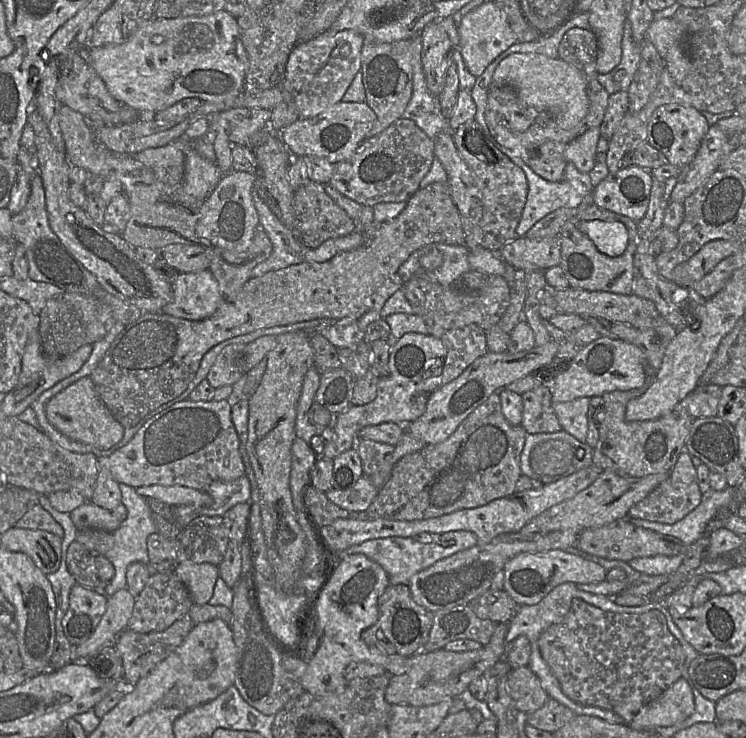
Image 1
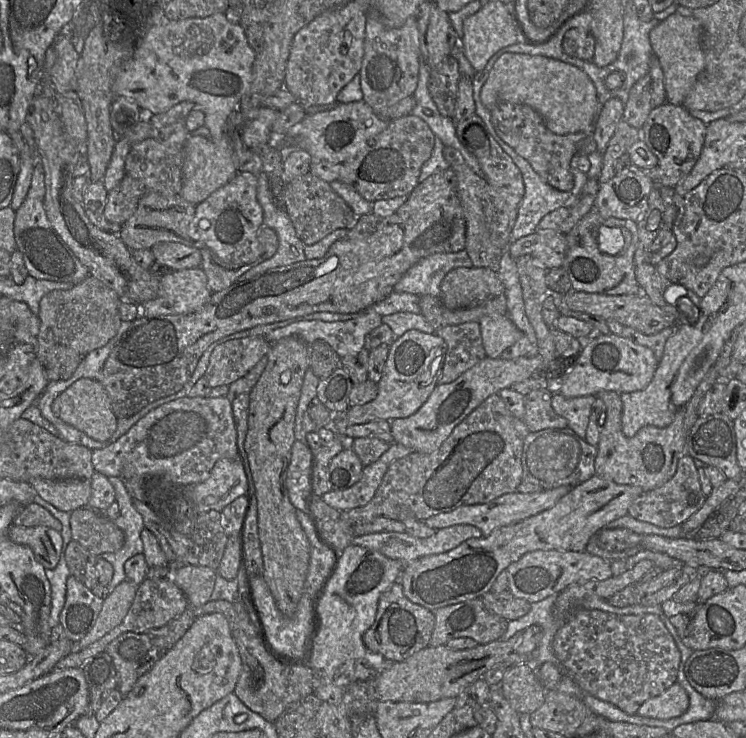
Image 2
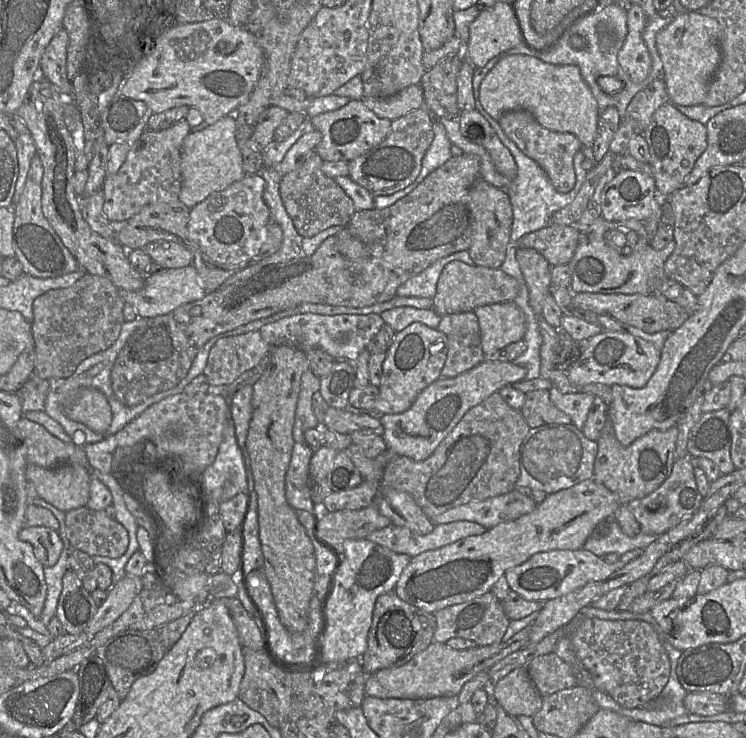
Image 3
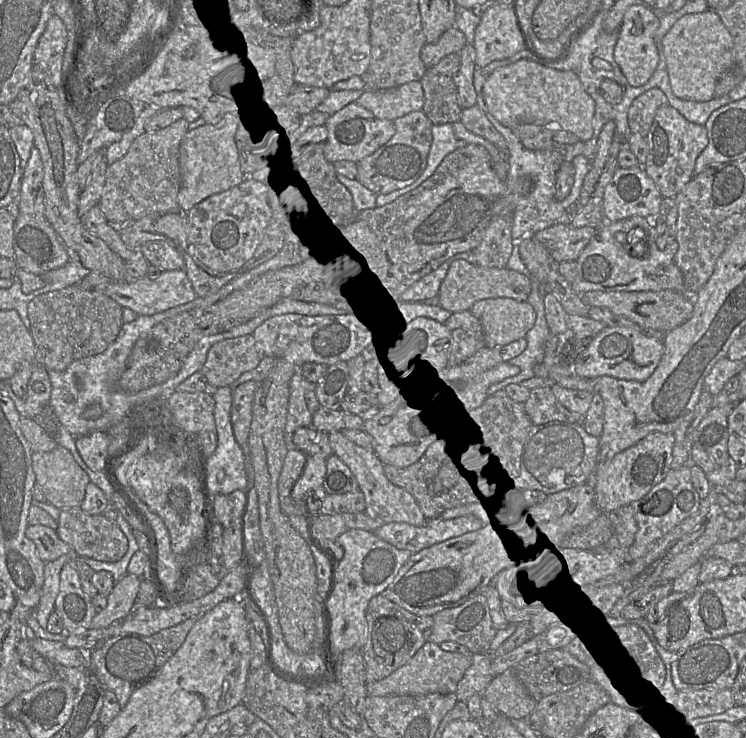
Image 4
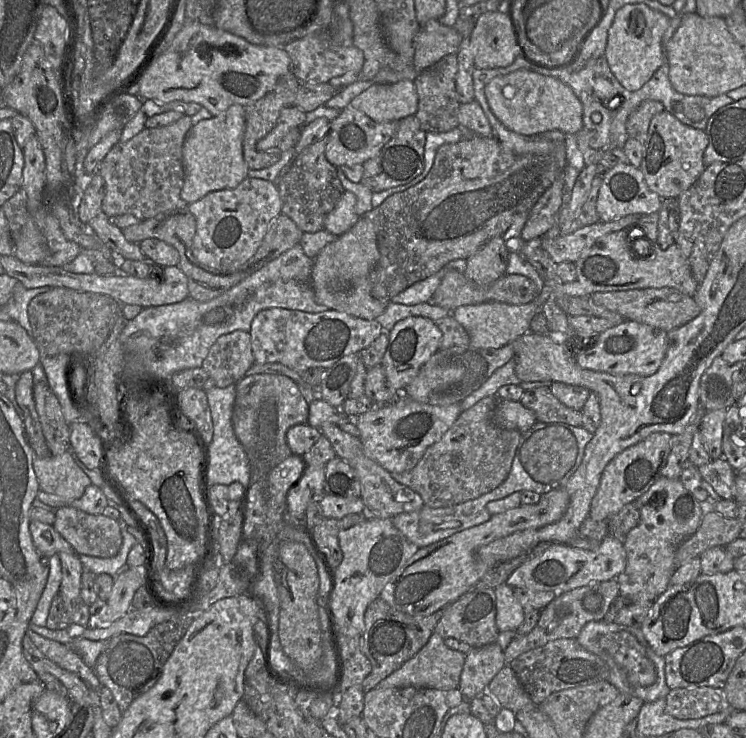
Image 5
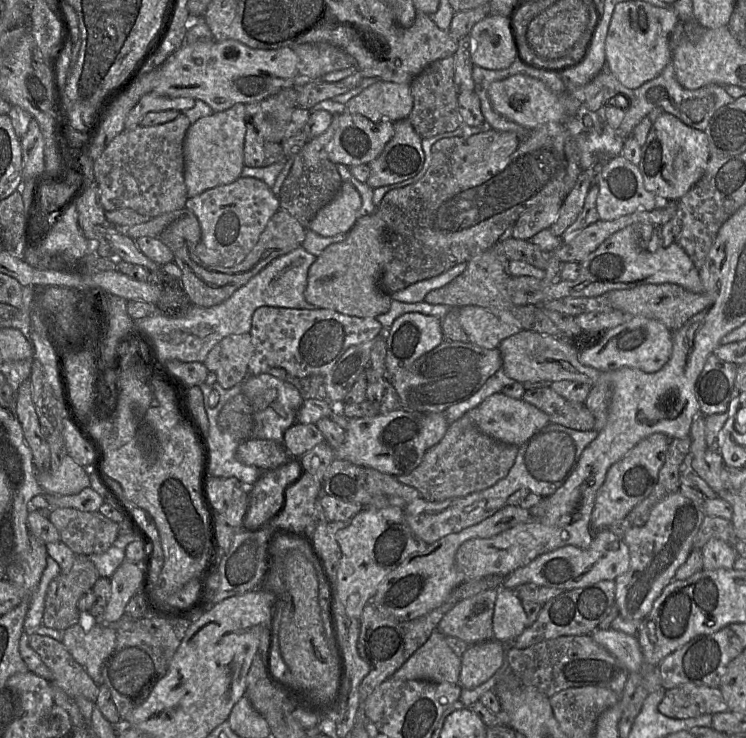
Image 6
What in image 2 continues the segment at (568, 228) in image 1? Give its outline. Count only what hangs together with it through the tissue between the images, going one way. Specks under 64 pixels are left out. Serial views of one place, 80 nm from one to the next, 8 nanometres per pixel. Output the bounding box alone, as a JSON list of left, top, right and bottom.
[562,208,642,295]

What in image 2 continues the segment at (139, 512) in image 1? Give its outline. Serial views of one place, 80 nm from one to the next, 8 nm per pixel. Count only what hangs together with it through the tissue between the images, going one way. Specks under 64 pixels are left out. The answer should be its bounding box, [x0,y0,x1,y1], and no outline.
[99,477,145,594]

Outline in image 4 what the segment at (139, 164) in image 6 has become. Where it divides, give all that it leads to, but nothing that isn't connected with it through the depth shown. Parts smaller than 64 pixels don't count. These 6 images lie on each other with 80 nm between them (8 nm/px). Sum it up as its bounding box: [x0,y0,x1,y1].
[99,118,190,222]

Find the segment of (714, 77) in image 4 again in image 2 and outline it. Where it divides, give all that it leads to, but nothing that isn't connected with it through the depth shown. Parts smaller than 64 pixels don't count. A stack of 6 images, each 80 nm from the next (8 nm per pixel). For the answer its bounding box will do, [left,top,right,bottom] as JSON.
[650,13,705,105]

